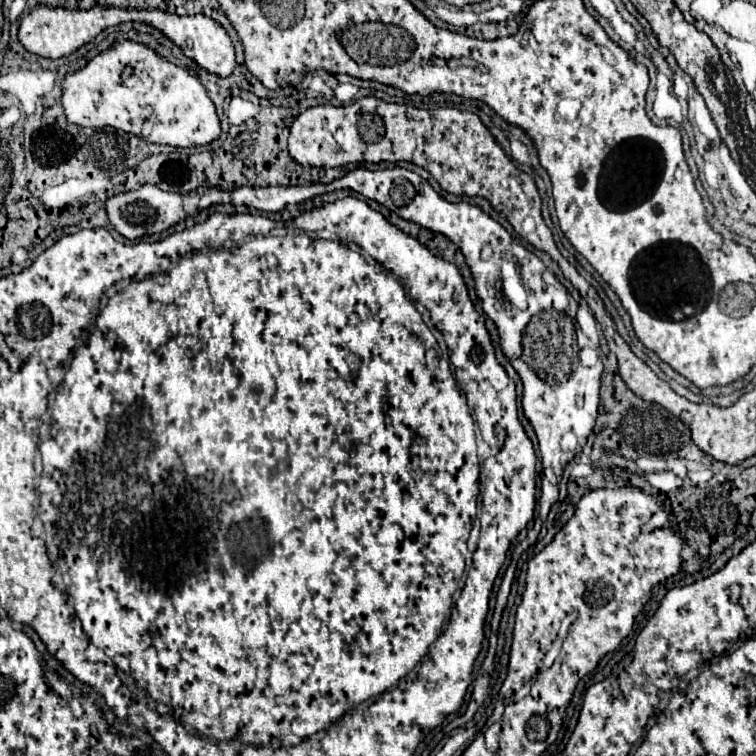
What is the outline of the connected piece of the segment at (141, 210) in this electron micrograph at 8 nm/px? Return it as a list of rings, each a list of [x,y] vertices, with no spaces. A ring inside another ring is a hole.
[[[144,184],[140,186],[138,190],[132,190],[132,192],[122,192],[122,194],[114,194],[106,200],[106,212],[108,212],[108,220],[110,224],[126,238],[134,240],[134,238],[140,238],[144,234],[156,234],[156,232],[162,232],[162,230],[168,230],[170,226],[178,224],[178,194],[168,194],[168,200],[166,196],[168,192],[160,190],[158,186],[154,184]]]

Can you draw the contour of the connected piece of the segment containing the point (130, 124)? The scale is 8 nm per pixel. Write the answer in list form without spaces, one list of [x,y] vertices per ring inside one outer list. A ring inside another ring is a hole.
[[[116,40],[84,68],[66,74],[62,80],[62,106],[70,124],[112,126],[154,144],[190,148],[210,144],[220,136],[220,120],[202,82],[164,60],[150,46],[132,40]]]

